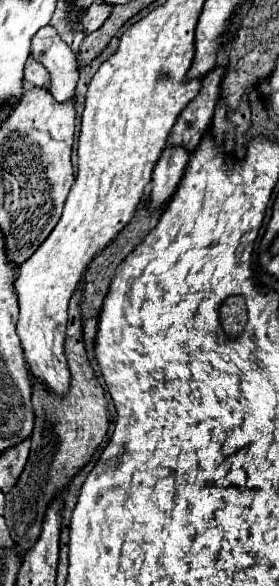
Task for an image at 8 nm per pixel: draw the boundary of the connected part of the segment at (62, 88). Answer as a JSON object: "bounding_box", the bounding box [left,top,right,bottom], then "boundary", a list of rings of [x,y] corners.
{"bounding_box":[31,27,79,103],"boundary":[[[43,27],[33,37],[31,55],[43,63],[51,75],[49,91],[53,93],[57,103],[65,103],[73,99],[79,69],[77,69],[77,55],[69,49],[67,43],[61,41],[53,27]]]}

